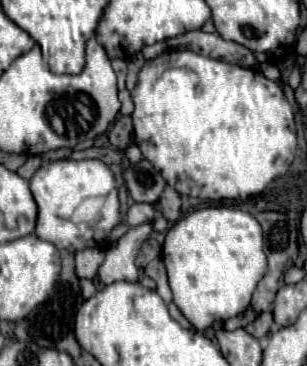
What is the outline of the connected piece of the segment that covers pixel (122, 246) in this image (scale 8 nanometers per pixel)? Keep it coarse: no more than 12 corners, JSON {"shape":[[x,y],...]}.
{"shape":[[150,224],[130,228],[106,252],[98,280],[138,280],[136,256]]}

